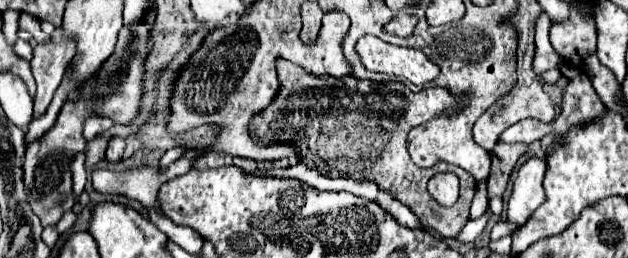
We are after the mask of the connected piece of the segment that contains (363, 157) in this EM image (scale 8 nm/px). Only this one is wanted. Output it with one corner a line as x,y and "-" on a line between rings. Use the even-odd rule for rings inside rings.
278,61
278,75
280,75
282,91
278,93
278,99
274,99
272,105
266,109
266,113
262,113
262,117
254,117
254,137
258,137
260,141
294,141
294,145
298,145
300,149
300,159
308,167
318,169
320,173
328,177
350,177
354,181
374,181
380,189
392,193
400,203
404,203
424,227
436,229
442,237
456,237
462,231
462,227
470,221
470,203
476,191
476,179
468,175
464,169
446,162
440,162
440,165
436,165
434,169
420,169
418,165
414,165
414,161
408,155
406,137
410,129
434,117
440,117
442,113
446,113
446,110
458,110
464,107
467,103
466,97
460,96
458,100
444,87
430,87
428,91
412,93
406,85
398,81
378,83
378,85
370,83
368,91
362,93
360,89
348,89
342,79
334,79
334,77
326,77
326,81
320,87
306,87
298,91
298,65
288,63
288,61
-
382,85
384,87
390,85
390,89
386,93
378,93
376,87
382,87
-
440,172
456,173
460,179
460,199
458,199
458,205
454,207
438,205
436,199
426,189
426,183
434,177
434,173

